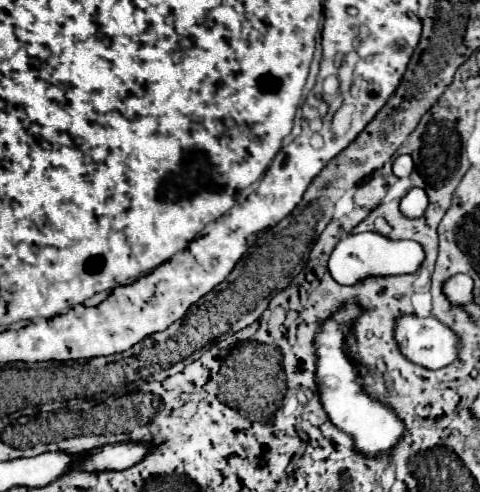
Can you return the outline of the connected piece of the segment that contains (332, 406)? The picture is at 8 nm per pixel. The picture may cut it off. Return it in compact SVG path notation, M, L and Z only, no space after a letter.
M346 304L340 308L340 312L336 312L332 318L328 318L324 322L324 326L320 328L320 332L316 336L316 352L318 352L316 382L320 388L322 404L330 416L330 420L340 430L344 430L346 434L350 434L354 438L358 452L362 452L366 456L374 456L378 452L390 452L390 448L400 440L400 436L404 432L404 424L396 418L394 412L390 412L390 408L378 404L376 400L372 400L370 396L366 396L362 392L358 372L356 372L352 360L346 356L344 342L346 342L346 338L350 338L350 322L360 312L362 310L358 308L358 304Z

